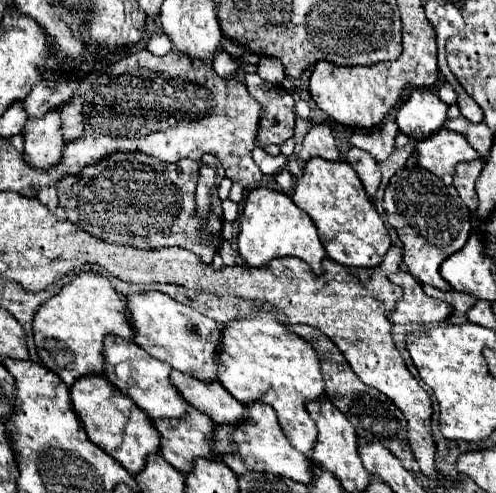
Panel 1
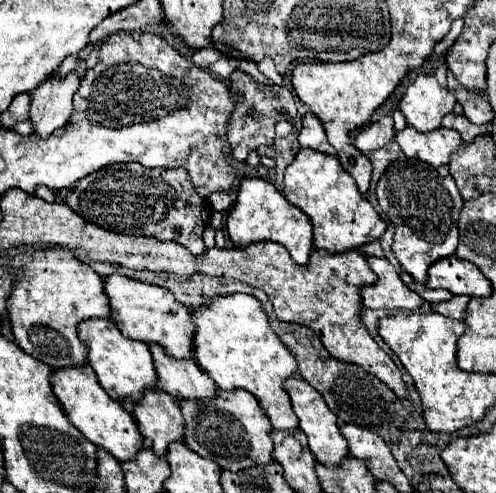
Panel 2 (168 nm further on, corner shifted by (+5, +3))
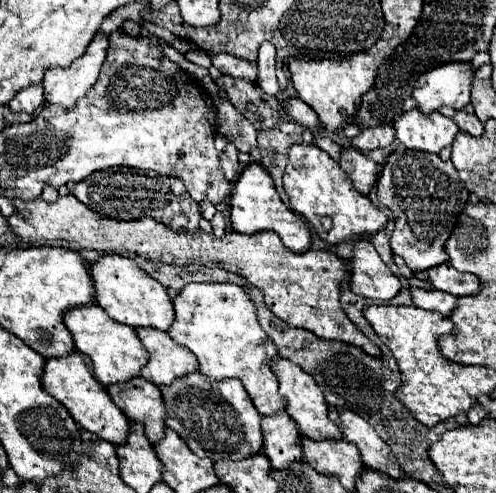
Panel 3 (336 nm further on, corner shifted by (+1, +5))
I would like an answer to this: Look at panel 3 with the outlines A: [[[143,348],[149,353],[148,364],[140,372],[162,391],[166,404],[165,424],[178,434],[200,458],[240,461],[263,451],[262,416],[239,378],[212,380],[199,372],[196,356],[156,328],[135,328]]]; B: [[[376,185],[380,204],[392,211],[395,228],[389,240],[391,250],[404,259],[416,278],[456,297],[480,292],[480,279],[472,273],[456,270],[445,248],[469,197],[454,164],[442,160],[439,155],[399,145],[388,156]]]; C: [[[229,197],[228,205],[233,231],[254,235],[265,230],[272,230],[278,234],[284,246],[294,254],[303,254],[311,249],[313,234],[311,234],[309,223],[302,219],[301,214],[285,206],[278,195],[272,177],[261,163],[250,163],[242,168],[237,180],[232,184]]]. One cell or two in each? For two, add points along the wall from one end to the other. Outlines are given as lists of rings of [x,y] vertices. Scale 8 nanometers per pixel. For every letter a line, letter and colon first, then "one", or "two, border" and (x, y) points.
A: two, border (198, 371), (177, 377), (169, 384), (158, 386)
B: two, border (448, 261), (443, 261), (433, 267), (415, 273)
C: one

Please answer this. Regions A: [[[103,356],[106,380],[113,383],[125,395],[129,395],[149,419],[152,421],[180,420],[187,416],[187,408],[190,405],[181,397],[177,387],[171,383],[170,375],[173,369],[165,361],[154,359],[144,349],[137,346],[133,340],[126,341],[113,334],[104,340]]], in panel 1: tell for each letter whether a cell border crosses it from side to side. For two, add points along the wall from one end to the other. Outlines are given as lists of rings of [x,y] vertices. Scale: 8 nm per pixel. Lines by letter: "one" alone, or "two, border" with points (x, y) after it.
A: one

